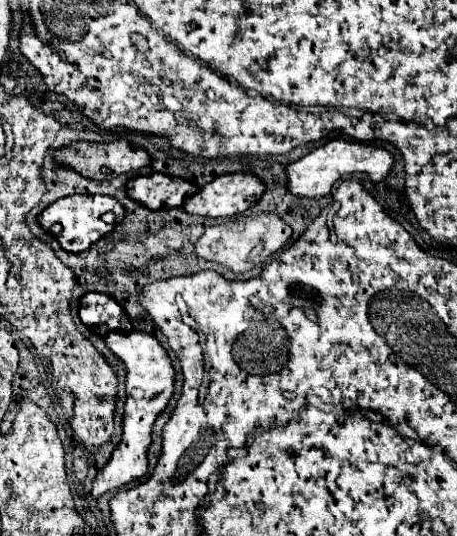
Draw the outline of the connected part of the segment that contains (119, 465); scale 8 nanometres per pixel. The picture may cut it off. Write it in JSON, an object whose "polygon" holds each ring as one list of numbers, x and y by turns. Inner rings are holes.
{"polygon":[[142,331,130,333,110,333,104,337,106,347,124,363,126,369,126,401,124,401,124,419,122,419,122,441,112,451,108,463,98,471,90,495,98,499,106,491,114,491,126,483,132,483,146,475,148,457,146,451,150,447,152,425,156,417,166,409,172,393,174,393,174,369,156,337,146,335]]}

